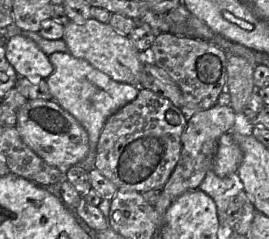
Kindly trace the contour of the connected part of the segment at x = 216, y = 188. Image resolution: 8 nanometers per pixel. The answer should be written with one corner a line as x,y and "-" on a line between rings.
212,169
206,173
198,189
208,194
211,198
218,198
219,215
222,222
226,222
226,210
230,199
241,191
245,192
238,172
221,178

